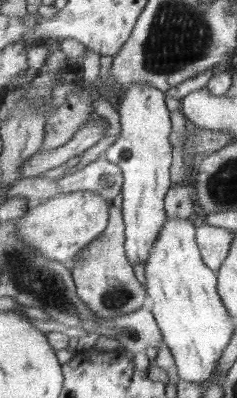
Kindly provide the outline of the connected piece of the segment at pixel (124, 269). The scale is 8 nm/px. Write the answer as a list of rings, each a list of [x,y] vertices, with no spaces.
[[[123,194],[113,200],[110,208],[110,225],[107,230],[101,237],[91,241],[91,244],[82,249],[72,260],[74,261],[72,273],[78,286],[78,295],[98,314],[99,318],[122,317],[134,313],[142,308],[148,295],[146,288],[143,288],[143,284],[137,280],[132,262],[127,256],[123,201]]]

